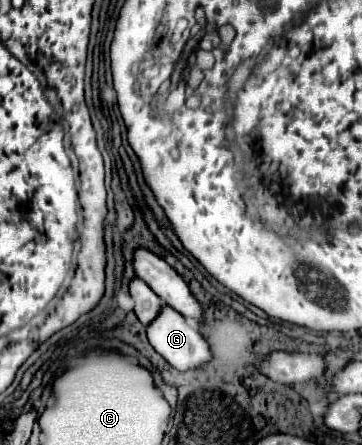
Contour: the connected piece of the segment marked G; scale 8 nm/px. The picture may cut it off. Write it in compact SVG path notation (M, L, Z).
M165 304L165 308L161 308L161 316L157 316L157 320L153 320L153 324L147 326L147 338L149 344L177 370L185 372L189 368L197 368L201 364L205 364L207 360L211 360L211 352L209 352L209 344L207 340L199 334L199 330L185 318L181 316L177 310L169 308Z

